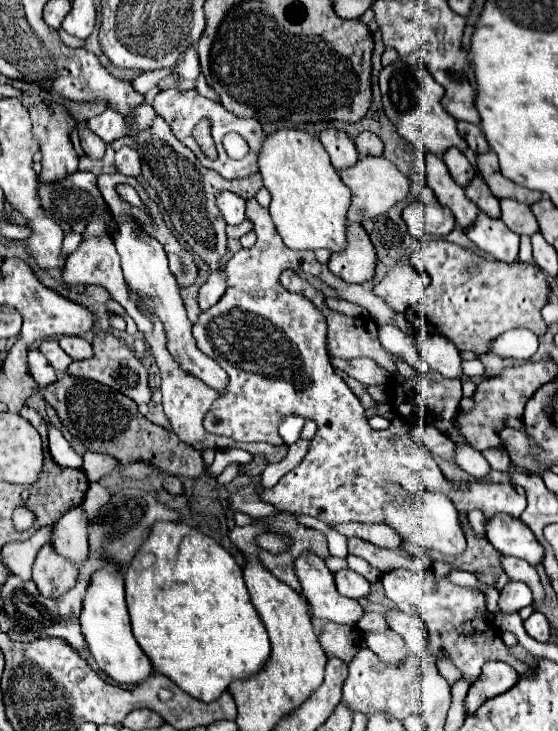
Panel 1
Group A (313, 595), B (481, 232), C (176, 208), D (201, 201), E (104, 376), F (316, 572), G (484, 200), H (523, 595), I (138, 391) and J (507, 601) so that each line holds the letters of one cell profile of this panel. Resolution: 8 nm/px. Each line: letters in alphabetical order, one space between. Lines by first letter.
A F
B
C D
E I
G
H J

